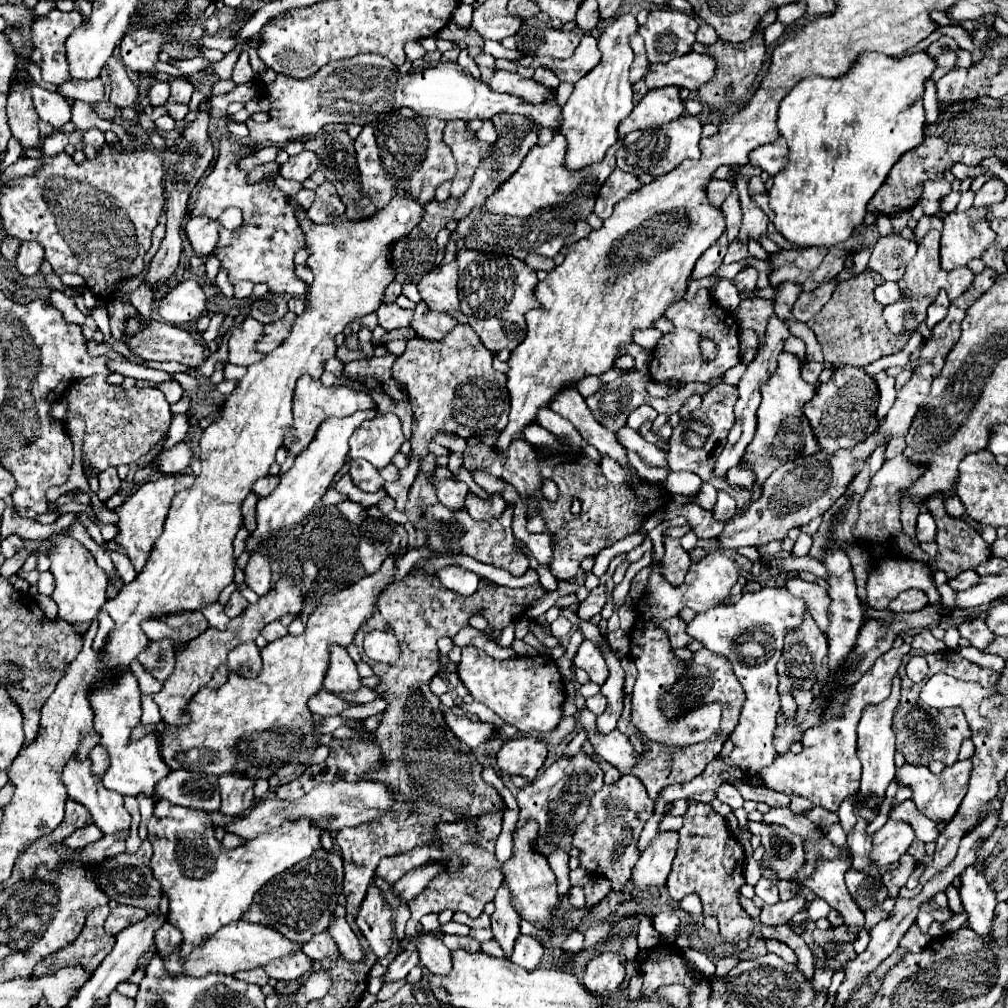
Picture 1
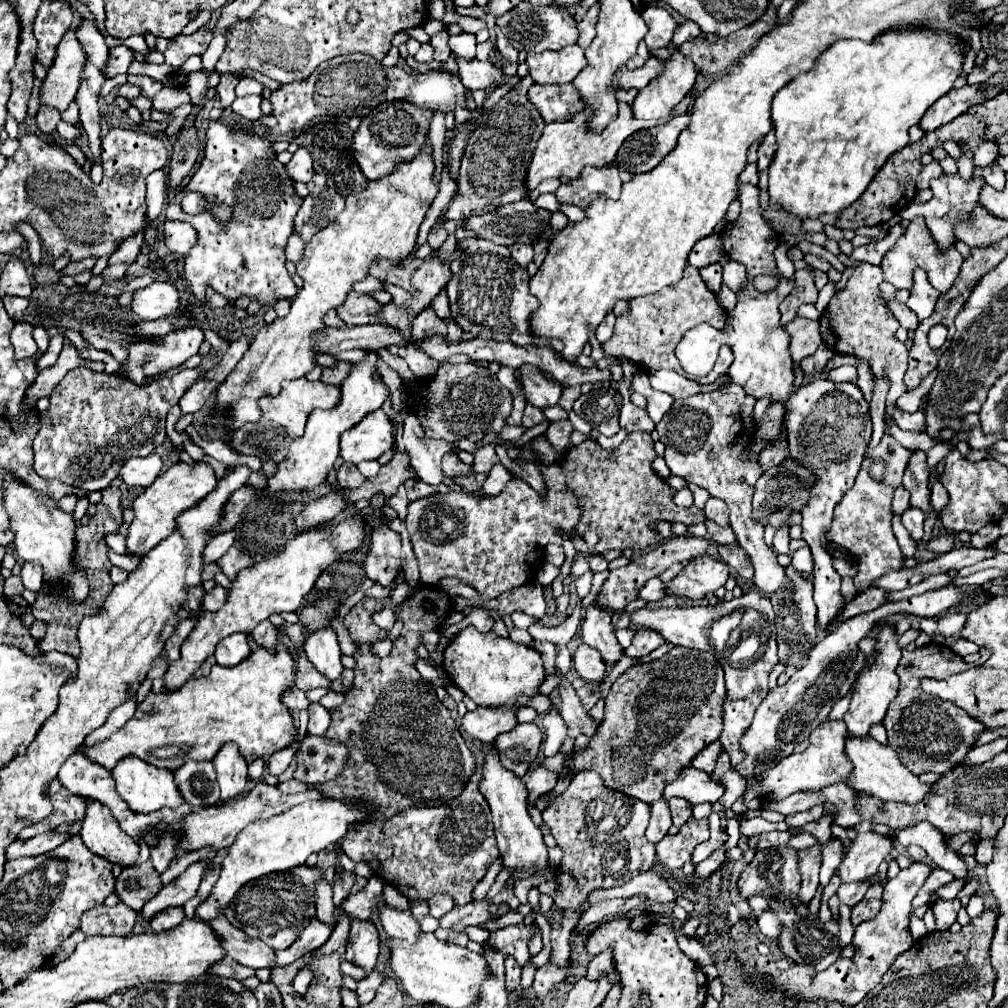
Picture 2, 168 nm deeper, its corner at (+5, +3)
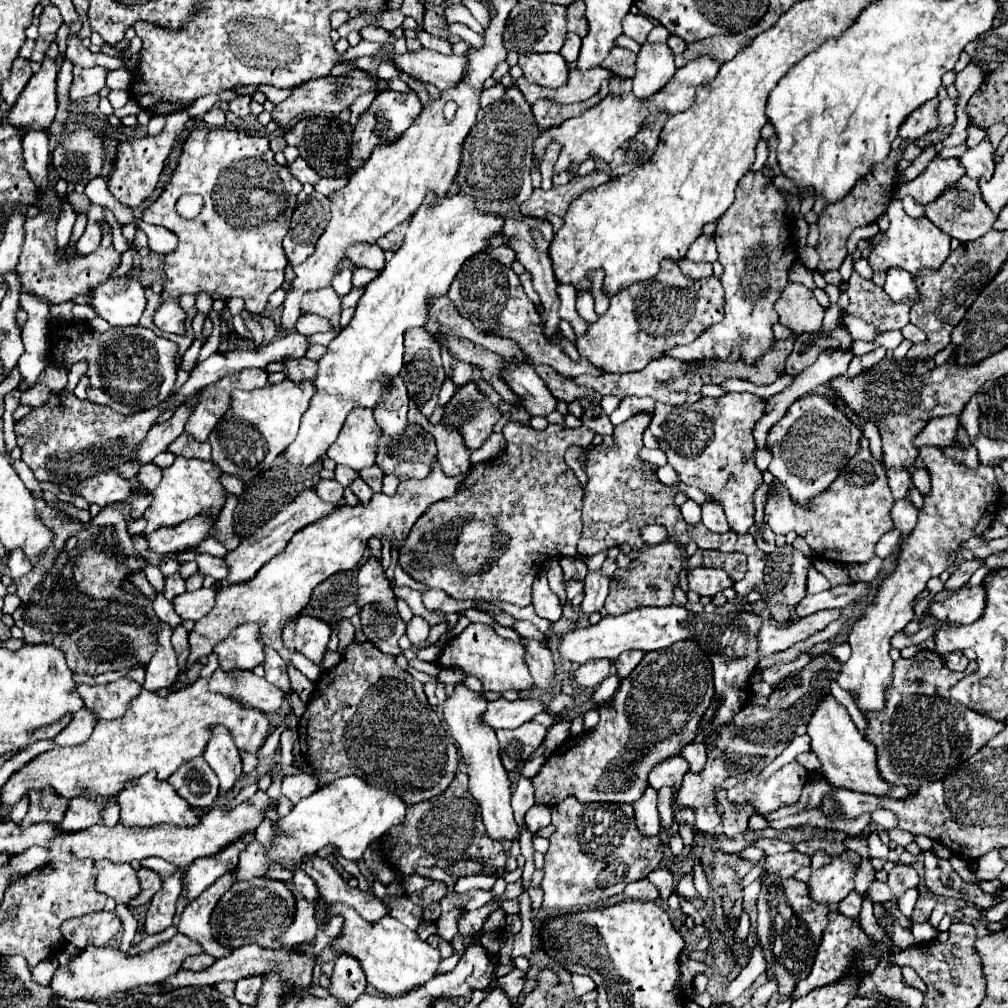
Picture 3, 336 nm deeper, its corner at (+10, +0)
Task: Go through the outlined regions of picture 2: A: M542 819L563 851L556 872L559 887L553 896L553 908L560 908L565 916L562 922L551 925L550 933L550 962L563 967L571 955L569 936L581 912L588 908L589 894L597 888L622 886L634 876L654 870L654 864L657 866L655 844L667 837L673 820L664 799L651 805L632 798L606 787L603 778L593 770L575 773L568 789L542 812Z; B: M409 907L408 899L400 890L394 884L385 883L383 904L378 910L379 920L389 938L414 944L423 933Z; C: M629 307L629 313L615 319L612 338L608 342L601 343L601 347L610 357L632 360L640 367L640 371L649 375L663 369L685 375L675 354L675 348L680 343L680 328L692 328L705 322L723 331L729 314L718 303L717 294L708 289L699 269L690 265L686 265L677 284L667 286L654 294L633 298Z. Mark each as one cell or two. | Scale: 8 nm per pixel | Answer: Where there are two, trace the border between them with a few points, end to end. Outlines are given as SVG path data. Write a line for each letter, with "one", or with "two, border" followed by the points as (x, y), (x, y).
A: two, border (651, 805), (644, 834), (654, 844)
B: two, border (383, 904), (388, 904), (392, 908), (399, 910), (408, 909)
C: one

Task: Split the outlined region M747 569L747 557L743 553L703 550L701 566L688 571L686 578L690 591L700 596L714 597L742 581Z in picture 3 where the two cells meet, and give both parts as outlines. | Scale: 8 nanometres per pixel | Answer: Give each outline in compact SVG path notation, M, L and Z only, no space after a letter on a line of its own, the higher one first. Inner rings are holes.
M703 550L701 566L706 568L723 569L730 579L739 582L744 579L748 569L747 557L739 552L723 552Z
M696 567L687 573L690 591L695 591L700 596L714 597L724 589L733 587L736 581L719 568Z

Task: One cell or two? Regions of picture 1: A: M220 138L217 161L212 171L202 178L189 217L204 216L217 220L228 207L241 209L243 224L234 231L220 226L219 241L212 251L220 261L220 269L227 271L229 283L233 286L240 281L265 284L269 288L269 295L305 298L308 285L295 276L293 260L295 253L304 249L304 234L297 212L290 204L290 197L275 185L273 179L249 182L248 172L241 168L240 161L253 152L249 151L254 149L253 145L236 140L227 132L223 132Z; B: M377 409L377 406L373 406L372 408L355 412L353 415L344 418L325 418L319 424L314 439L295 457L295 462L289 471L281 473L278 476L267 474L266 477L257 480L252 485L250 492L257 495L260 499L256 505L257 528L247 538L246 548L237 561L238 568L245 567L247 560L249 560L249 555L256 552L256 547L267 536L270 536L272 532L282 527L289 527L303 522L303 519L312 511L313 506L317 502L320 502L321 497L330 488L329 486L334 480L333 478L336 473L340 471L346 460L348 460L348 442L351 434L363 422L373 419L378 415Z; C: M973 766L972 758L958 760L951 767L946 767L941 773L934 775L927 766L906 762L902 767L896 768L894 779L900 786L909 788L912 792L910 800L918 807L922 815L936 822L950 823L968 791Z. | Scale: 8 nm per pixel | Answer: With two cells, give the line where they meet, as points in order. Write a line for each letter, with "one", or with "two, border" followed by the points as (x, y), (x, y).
A: one
B: two, border (278, 476), (279, 482), (265, 497), (260, 499)
C: one

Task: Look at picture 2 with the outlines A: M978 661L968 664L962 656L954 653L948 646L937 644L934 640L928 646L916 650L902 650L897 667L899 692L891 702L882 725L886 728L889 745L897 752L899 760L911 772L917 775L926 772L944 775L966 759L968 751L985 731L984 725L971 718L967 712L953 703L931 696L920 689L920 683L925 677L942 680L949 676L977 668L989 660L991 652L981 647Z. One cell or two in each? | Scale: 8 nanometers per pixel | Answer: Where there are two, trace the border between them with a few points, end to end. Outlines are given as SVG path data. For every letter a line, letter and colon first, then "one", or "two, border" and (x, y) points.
A: one

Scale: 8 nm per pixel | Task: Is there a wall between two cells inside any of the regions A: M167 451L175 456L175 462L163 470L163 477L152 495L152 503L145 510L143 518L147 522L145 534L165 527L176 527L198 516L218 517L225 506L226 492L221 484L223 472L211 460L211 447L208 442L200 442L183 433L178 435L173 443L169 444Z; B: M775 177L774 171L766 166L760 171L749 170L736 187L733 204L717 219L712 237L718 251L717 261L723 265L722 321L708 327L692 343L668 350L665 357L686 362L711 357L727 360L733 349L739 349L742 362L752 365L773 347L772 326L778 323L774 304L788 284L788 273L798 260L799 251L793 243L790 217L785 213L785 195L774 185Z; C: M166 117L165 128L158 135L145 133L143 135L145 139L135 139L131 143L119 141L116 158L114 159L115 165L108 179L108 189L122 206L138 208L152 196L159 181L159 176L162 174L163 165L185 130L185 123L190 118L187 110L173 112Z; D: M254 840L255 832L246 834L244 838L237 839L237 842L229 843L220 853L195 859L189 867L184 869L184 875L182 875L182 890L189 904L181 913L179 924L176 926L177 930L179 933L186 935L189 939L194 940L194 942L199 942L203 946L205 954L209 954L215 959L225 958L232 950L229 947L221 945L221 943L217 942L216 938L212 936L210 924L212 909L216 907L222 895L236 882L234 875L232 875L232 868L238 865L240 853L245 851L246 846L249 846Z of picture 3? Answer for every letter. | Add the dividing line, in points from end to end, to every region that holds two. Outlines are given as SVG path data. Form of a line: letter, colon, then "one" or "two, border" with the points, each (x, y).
A: two, border (176, 458), (178, 456), (187, 456), (209, 460)
B: one
C: one
D: two, border (231, 872), (225, 872), (189, 902)

